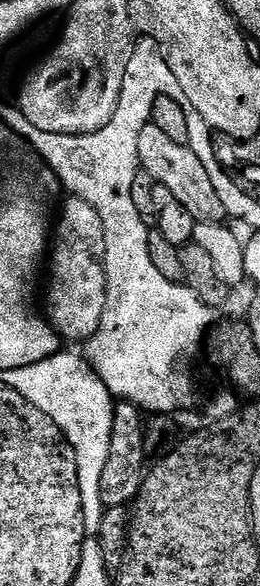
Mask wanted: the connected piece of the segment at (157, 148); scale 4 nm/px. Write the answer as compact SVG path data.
M150 121L139 133L139 141L135 144L139 156L140 170L146 171L154 183L167 185L172 195L187 208L187 213L195 217L198 223L219 223L226 218L223 201L219 201L219 193L215 193L215 185L211 185L211 177L207 177L207 169L203 169L203 161L195 157L188 145L171 141L167 133L161 132Z

